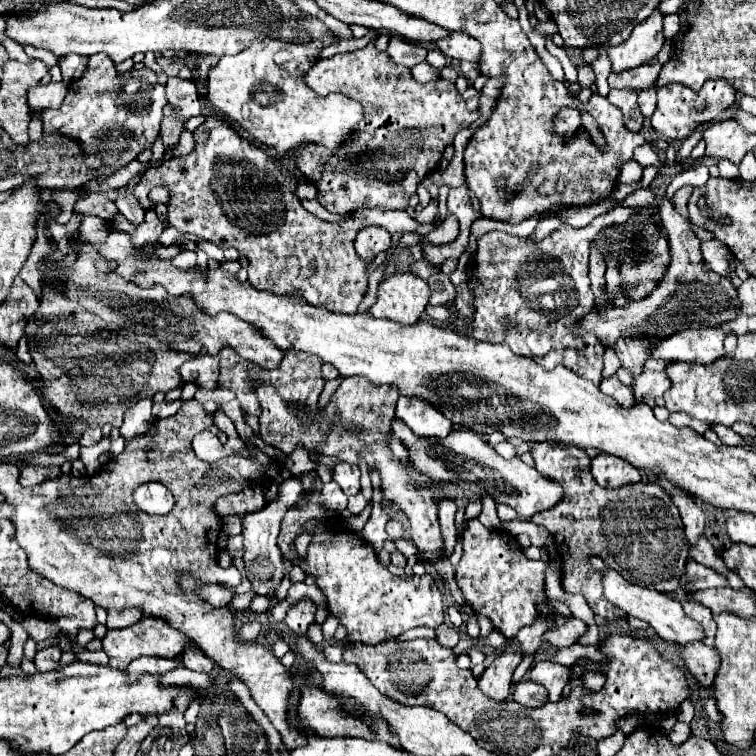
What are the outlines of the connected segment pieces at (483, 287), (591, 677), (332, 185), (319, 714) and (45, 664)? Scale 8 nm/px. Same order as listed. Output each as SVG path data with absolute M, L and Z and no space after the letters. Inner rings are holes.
M612 206L606 214L598 216L590 226L586 228L570 228L568 232L554 232L548 234L540 242L532 242L530 238L518 238L510 236L506 232L488 232L482 238L478 238L478 248L474 256L474 276L468 282L472 294L474 294L474 338L482 342L504 342L512 346L514 352L522 352L524 348L534 350L534 340L546 340L550 342L550 348L560 348L558 352L548 353L544 357L531 357L536 363L546 370L552 370L558 365L566 366L574 370L578 376L600 384L600 374L602 374L602 352L604 346L598 346L598 338L594 334L578 334L574 326L584 318L588 312L594 310L594 294L592 294L592 284L588 278L588 252L592 240L598 238L602 228L614 224L622 224L628 218L632 218L636 212L626 206Z
M586 672L586 674L582 676L582 682L584 682L592 692L598 692L598 690L604 686L606 676L600 674L600 672Z
M368 44L366 48L350 54L338 54L328 60L318 60L306 72L304 80L318 94L338 92L360 102L364 108L364 120L354 128L354 138L350 140L350 144L342 144L332 150L310 144L304 150L292 152L300 174L318 188L318 202L328 212L334 214L352 214L356 210L376 208L376 206L390 208L390 210L404 210L408 206L410 196L416 194L418 184L438 168L444 148L452 144L456 132L468 128L480 116L478 110L470 112L466 108L464 98L458 94L456 86L452 86L454 82L440 78L434 82L418 84L412 78L410 68L394 64L390 56L386 52L378 52L374 44Z
M312 682L302 688L298 714L302 724L320 736L358 736L368 740L374 738L386 740L388 744L394 744L398 748L398 738L386 728L386 722L382 718L378 718L370 728L368 724L362 724L362 720L350 720L350 716L342 716L342 712L338 712L338 700L322 692L322 688L314 686Z
M52 646L52 648L46 648L46 650L38 652L36 658L34 658L34 664L36 664L38 672L50 672L50 670L54 670L58 666L60 656L62 656L60 648Z

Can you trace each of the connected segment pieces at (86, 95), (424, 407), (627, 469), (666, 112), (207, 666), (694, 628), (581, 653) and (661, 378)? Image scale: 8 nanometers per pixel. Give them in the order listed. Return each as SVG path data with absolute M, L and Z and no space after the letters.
M94 54L88 58L88 70L84 72L84 76L70 84L70 92L64 98L64 106L60 110L42 112L42 134L60 134L80 142L82 150L86 152L88 168L104 176L112 176L114 172L136 160L142 150L152 148L156 136L160 134L160 120L164 106L166 106L164 86L158 82L152 70L144 68L138 74L132 74L132 70L118 72L108 56Z
M400 398L396 416L420 438L446 438L452 430L450 420L446 420L436 408L430 408L424 400Z
M600 452L590 462L590 472L594 480L604 488L620 488L626 484L636 484L642 480L642 474L638 468L634 468L630 462Z
M710 78L704 82L704 86L698 92L690 90L684 84L666 84L666 86L656 88L656 96L658 96L658 106L652 114L652 128L664 140L674 142L674 140L684 140L698 126L706 122L714 122L722 110L730 108L736 102L736 88L726 80Z
M186 644L182 652L182 662L184 662L184 668L196 670L196 672L212 672L212 668L216 666L214 662L210 662L208 656L202 656L202 652L194 648L194 644Z
M598 556L592 558L592 566L598 568L602 572L602 576L604 576L604 592L606 592L606 598L614 606L622 608L628 616L634 616L634 618L640 618L640 620L648 622L662 640L668 640L668 642L674 642L674 644L688 644L688 642L704 640L706 634L704 634L702 626L696 620L692 620L692 618L688 618L684 614L682 604L676 598L670 598L670 596L660 594L660 592L654 592L650 588L642 588L642 586L628 584L618 572L606 568L606 564Z
M575 643L559 650L547 660L570 667L579 658L590 658L590 656L598 656L598 646L582 646Z
M644 370L640 378L634 380L634 396L636 396L636 402L642 402L644 398L660 398L668 388L670 388L670 378L666 376L666 372L650 372L650 370Z

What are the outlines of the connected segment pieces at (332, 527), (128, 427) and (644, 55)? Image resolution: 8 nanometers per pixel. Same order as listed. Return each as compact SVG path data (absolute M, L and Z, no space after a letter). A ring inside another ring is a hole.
M298 500L296 506L287 512L281 523L281 531L278 536L278 545L282 548L284 558L290 564L296 564L304 570L306 576L314 576L316 578L316 586L324 592L326 600L328 600L328 614L336 616L340 620L340 624L348 630L348 640L350 642L364 642L364 644L380 644L388 638L396 638L402 632L410 630L410 628L418 628L418 626L426 626L426 628L436 628L442 624L444 620L444 604L442 604L442 594L434 582L434 578L430 574L424 576L394 576L390 574L388 569L380 562L378 558L372 556L360 556L358 552L374 552L374 548L360 536L354 532L348 532L348 528L344 528L342 524L342 516L336 511L326 510L322 506L322 502L309 502L304 505L304 500ZM314 521L314 528L306 530L304 526L307 522ZM302 532L312 532L312 540L308 544L308 552L304 558L298 556L296 548L294 548L294 540L302 534Z
M138 400L132 408L128 408L124 424L120 426L120 436L124 440L142 436L152 426L152 400Z
M662 14L648 16L648 20L644 20L642 24L638 24L638 28L634 28L632 36L624 44L608 50L614 74L650 64L656 58L656 54L664 44L662 22L664 22Z

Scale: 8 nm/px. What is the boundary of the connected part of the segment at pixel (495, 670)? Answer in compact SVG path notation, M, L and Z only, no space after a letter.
M512 640L506 642L506 650L492 660L492 664L486 668L482 678L478 680L480 690L490 696L492 700L506 700L510 694L512 684L512 672L522 662L522 654L518 652L520 646L512 646Z

